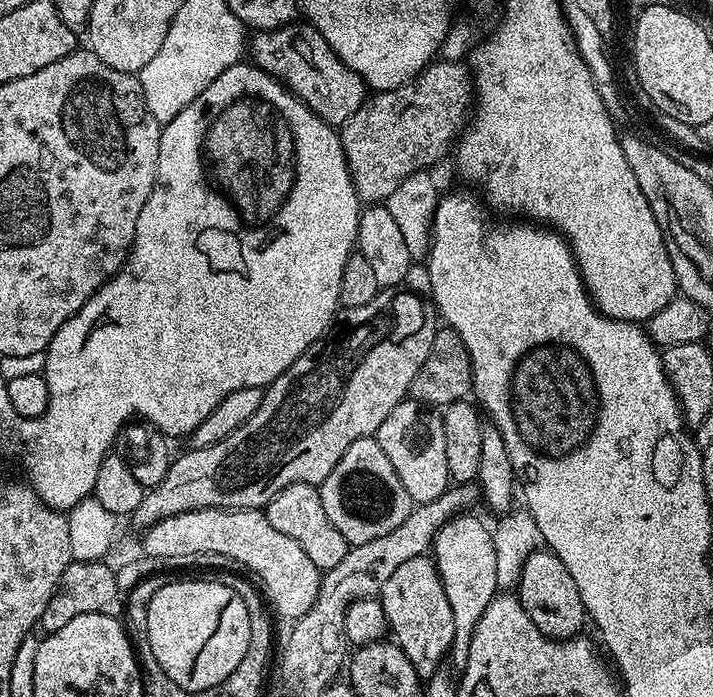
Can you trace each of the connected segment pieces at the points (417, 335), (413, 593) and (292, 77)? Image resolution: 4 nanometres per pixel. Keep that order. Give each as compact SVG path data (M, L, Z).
M381 290L374 299L366 302L366 306L344 308L342 316L345 316L344 328L338 329L339 327L337 327L335 329L335 332L337 331L336 337L333 340L328 338L311 344L274 383L268 385L260 397L260 407L256 409L256 413L250 416L245 424L238 426L238 430L234 430L234 434L222 438L222 442L214 442L210 446L202 446L201 448L192 446L189 447L189 452L184 452L181 456L179 453L173 459L170 470L166 470L166 478L162 478L162 482L158 482L158 486L145 491L144 501L130 517L131 523L136 523L140 530L147 530L152 524L157 524L160 520L170 518L174 514L186 514L190 510L206 510L207 508L263 509L278 494L282 494L282 490L286 490L286 486L294 486L295 484L319 486L323 484L324 479L330 474L330 470L334 470L334 466L338 466L338 458L342 458L342 454L346 454L346 450L350 450L354 441L367 436L375 437L378 426L382 426L382 422L386 422L386 414L390 414L390 410L394 410L394 406L402 403L411 393L414 374L418 374L418 370L422 370L422 362L426 362L426 357L430 354L430 346L434 346L434 338L438 331L438 313L421 293L411 290Z
M431 555L410 558L398 566L382 586L379 602L388 619L391 639L410 658L414 670L422 678L429 678L445 663L454 642L454 613L450 610L442 578Z
M304 22L299 28L299 23L283 24L280 28L260 30L250 40L250 60L257 68L269 72L284 87L293 92L318 118L327 124L339 126L345 124L362 106L366 99L366 85L364 79L350 66L346 66L330 50L326 38L318 34L318 30L311 24Z

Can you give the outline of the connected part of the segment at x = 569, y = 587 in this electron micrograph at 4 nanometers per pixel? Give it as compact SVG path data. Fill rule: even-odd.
M547 550L532 552L522 566L518 595L522 610L530 614L530 622L551 640L570 640L581 635L580 627L586 624L582 594L578 594L578 585L570 578L570 570L566 570L562 558Z

